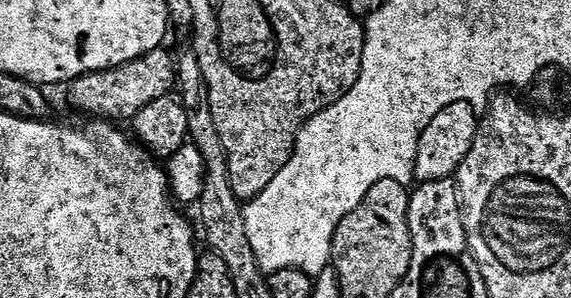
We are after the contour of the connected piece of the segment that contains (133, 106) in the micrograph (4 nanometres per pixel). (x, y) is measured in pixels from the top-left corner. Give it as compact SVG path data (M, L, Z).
M160 47L138 60L127 62L113 69L84 74L71 83L71 105L94 114L126 116L130 120L155 100L177 89L179 68L181 74L186 77L185 87L187 89L192 90L194 89L192 87L196 85L199 87L202 81L197 57L186 54L181 58L179 66L177 58L167 50Z

